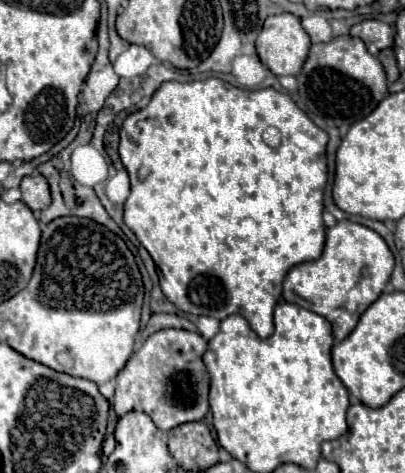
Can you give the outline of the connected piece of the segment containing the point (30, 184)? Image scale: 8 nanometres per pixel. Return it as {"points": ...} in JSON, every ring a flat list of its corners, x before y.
{"points":[[42,174,24,176,20,190,22,190,22,202,30,210,44,210,50,206,50,190,48,190,48,182]]}

